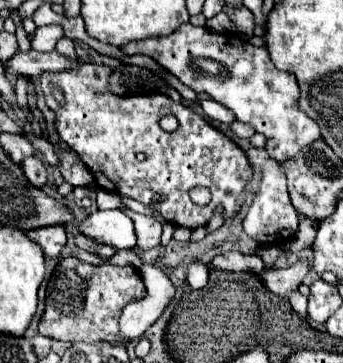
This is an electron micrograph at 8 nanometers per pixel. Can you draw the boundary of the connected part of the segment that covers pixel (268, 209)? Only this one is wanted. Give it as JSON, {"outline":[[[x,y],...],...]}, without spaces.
{"outline":[[[268,160],[262,168],[262,182],[260,190],[256,192],[256,198],[244,218],[244,232],[252,236],[260,244],[270,246],[282,246],[286,240],[290,240],[298,230],[298,214],[290,202],[288,190],[286,190],[286,176],[282,170],[282,164],[276,160]]]}

